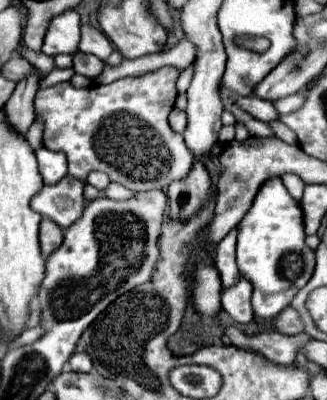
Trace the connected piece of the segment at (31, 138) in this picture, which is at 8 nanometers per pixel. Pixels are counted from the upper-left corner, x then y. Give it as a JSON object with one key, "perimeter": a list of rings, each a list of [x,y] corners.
{"perimeter":[[[34,119],[34,125],[28,129],[28,133],[26,133],[24,137],[26,137],[26,141],[28,141],[34,149],[38,149],[40,143],[42,143],[42,121],[40,121],[40,119]]]}

